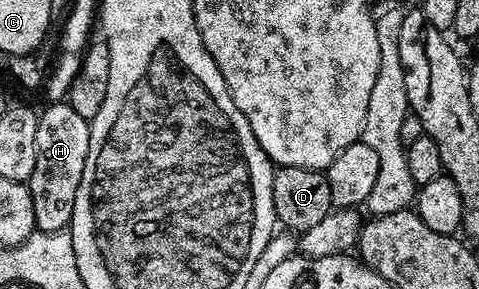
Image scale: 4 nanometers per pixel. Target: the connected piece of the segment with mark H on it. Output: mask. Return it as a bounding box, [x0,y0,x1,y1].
[27,102,90,232]

